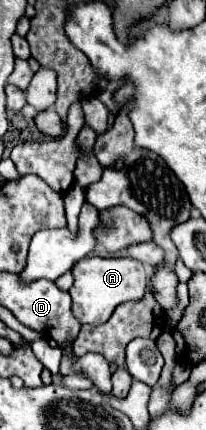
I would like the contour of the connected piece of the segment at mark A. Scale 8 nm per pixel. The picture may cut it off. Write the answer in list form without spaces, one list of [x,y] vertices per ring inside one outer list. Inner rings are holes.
[[[84,258],[74,268],[74,284],[70,288],[72,312],[82,324],[104,324],[118,304],[138,302],[148,290],[148,272],[142,262],[126,258]]]

